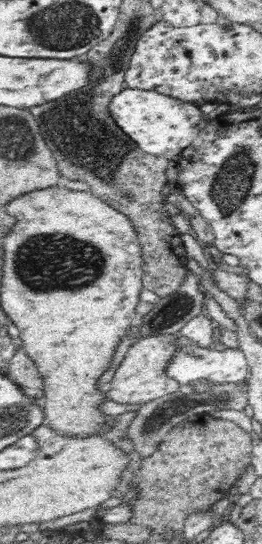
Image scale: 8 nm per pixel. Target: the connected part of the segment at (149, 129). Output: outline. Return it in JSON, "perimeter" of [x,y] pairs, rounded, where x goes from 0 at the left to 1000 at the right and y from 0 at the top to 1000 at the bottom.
{"perimeter":[[[481,162],[420,184],[420,208],[439,224],[561,283],[645,296],[714,272],[760,246],[760,226],[779,221],[763,199],[721,188],[653,180],[584,165]]]}

